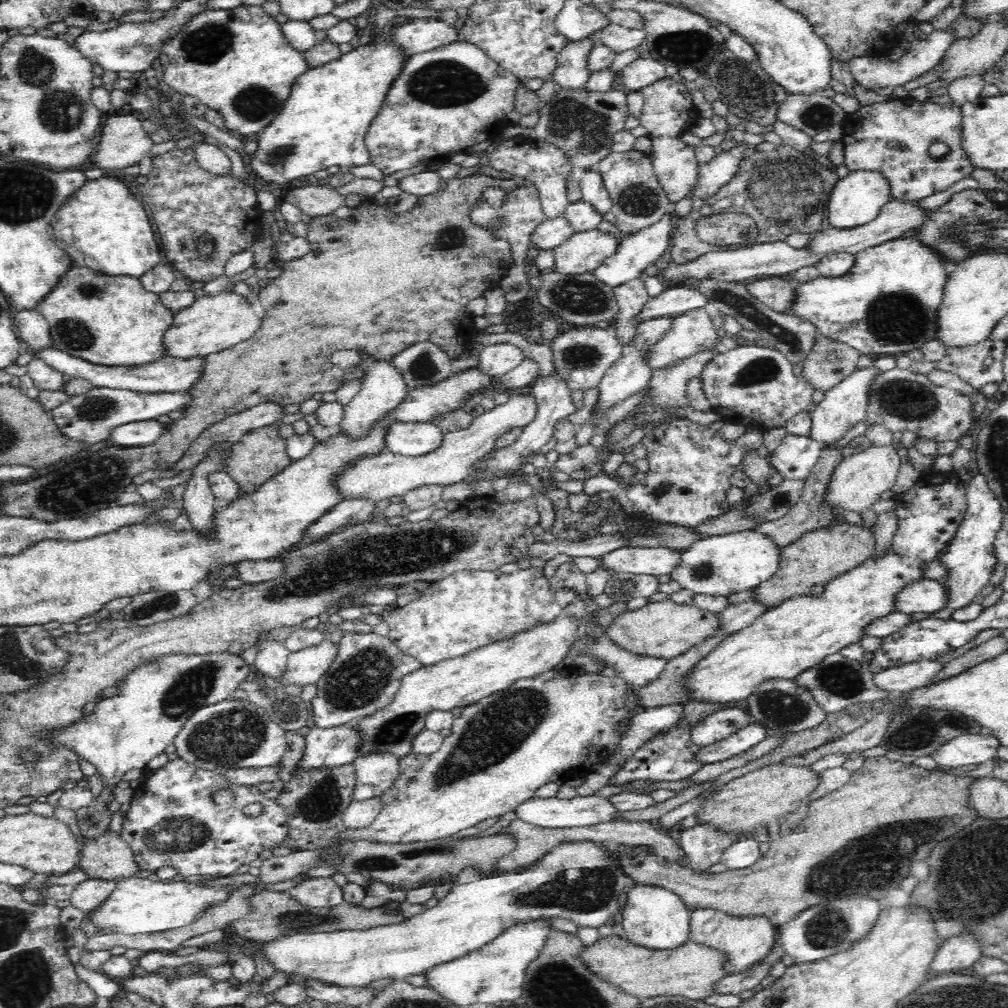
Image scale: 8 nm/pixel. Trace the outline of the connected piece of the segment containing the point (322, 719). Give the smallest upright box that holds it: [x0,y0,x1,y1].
[311,631,423,728]

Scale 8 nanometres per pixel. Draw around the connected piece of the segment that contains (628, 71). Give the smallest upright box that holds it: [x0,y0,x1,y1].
[621,57,666,91]

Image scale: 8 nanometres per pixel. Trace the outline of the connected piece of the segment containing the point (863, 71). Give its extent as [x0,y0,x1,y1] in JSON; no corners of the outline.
[847,25,958,90]

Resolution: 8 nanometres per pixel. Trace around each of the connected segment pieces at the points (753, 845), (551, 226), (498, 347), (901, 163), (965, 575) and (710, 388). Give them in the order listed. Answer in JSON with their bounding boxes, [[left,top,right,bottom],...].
[[719,836,760,870],[532,213,574,250],[479,342,524,375],[842,94,976,200],[932,470,1004,619],[699,346,814,428]]

